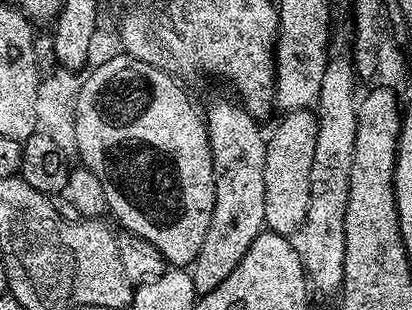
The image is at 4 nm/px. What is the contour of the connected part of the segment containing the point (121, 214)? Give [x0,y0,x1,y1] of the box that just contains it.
[73,52,216,267]

